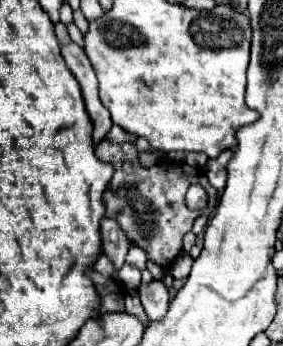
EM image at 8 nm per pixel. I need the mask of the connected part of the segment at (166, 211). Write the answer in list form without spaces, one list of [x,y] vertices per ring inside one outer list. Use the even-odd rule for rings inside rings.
[[[103,140],[97,148],[95,148],[95,156],[101,162],[109,162],[115,170],[111,182],[107,184],[107,190],[103,192],[103,204],[105,204],[105,218],[111,218],[119,224],[119,228],[125,232],[127,240],[135,246],[139,246],[141,250],[145,250],[147,258],[151,262],[155,262],[161,268],[167,268],[175,262],[175,258],[181,254],[181,242],[185,232],[191,230],[195,218],[201,212],[193,212],[189,208],[185,208],[183,198],[185,192],[191,184],[203,184],[205,192],[209,196],[209,210],[215,208],[217,204],[217,190],[207,182],[203,170],[197,168],[189,168],[185,162],[161,162],[155,164],[151,168],[143,168],[137,160],[137,148],[133,142],[125,142],[125,144],[113,144],[109,140]],[[125,160],[133,162],[133,172],[131,174],[123,174],[121,166]]]

